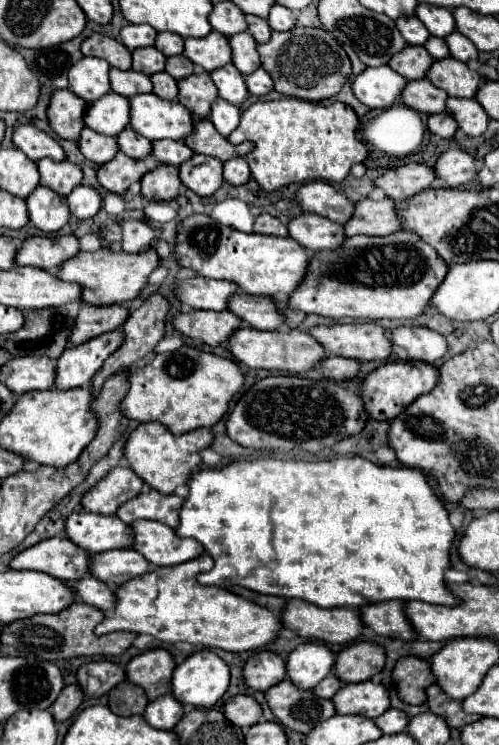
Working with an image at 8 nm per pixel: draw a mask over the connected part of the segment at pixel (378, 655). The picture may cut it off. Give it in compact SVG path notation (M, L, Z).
M358 641L354 645L344 647L334 663L334 675L342 679L342 683L360 683L360 681L368 681L372 679L376 673L380 673L384 669L384 649L376 643L370 641Z

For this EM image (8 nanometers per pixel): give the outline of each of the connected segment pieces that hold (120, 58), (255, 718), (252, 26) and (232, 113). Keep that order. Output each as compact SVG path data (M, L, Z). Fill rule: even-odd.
M102 33L90 35L82 43L82 53L90 55L90 57L106 59L116 69L131 69L132 57L130 49L124 47L120 41L108 37L108 35L102 35Z
M236 695L224 703L224 715L230 723L234 723L238 727L250 727L260 721L262 709L252 697Z
M246 15L246 21L248 21L248 33L256 39L256 43L266 43L270 39L270 25L266 19Z
M216 97L214 105L212 105L210 121L214 123L214 127L218 129L220 135L228 137L240 123L240 109L234 107L232 103L224 101L222 97Z

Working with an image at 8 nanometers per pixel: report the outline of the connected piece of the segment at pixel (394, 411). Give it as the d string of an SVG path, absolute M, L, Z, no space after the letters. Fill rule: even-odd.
M388 361L370 375L364 377L360 395L366 403L366 411L372 419L378 421L392 421L406 409L410 403L414 403L422 393L430 393L438 385L438 367L426 361Z

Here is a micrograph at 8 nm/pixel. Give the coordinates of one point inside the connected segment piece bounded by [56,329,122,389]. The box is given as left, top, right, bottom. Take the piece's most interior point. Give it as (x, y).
(76, 367)

